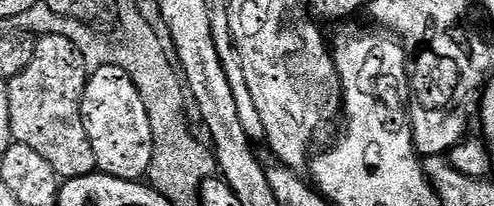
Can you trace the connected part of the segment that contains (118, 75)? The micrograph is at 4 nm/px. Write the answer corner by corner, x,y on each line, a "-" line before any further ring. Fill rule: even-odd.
103,66
88,74
81,114
83,127
87,127
87,139
91,139
91,151
95,151
98,170
115,179
141,181
151,167
151,119
147,119
143,95
139,95
123,67

